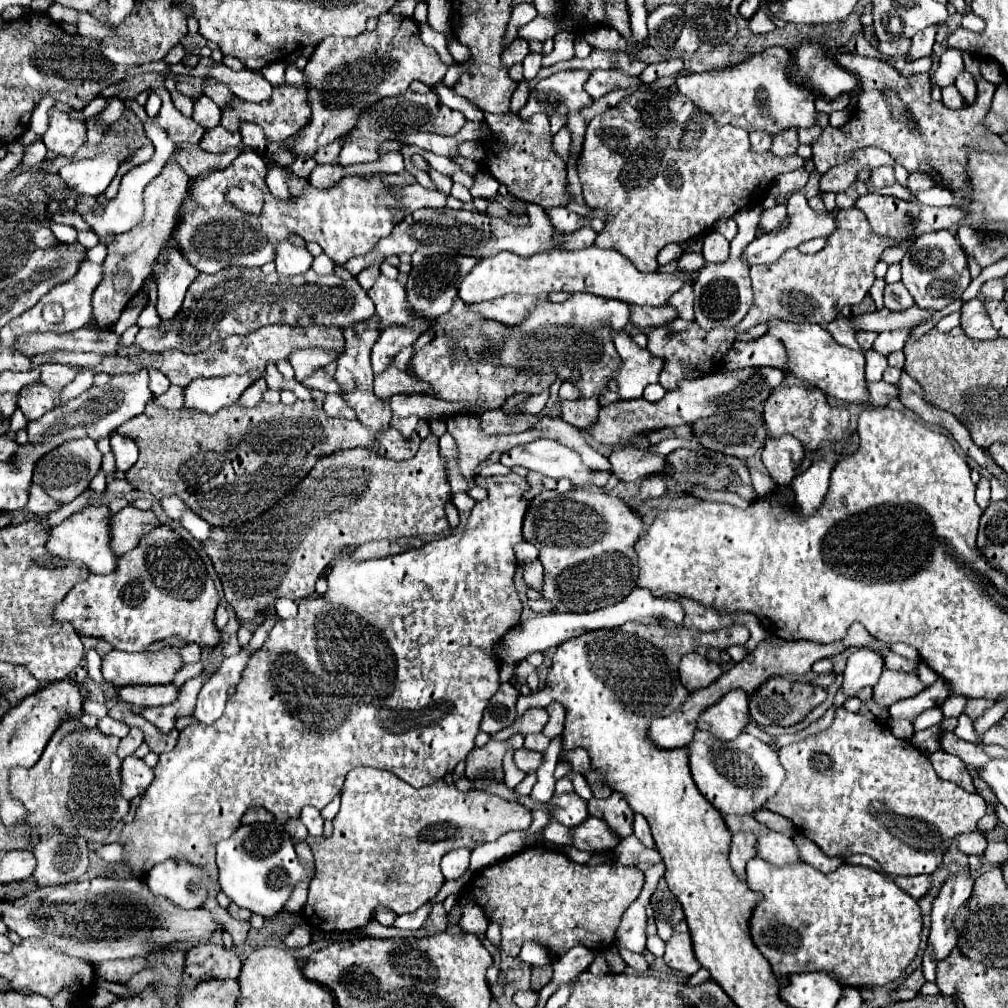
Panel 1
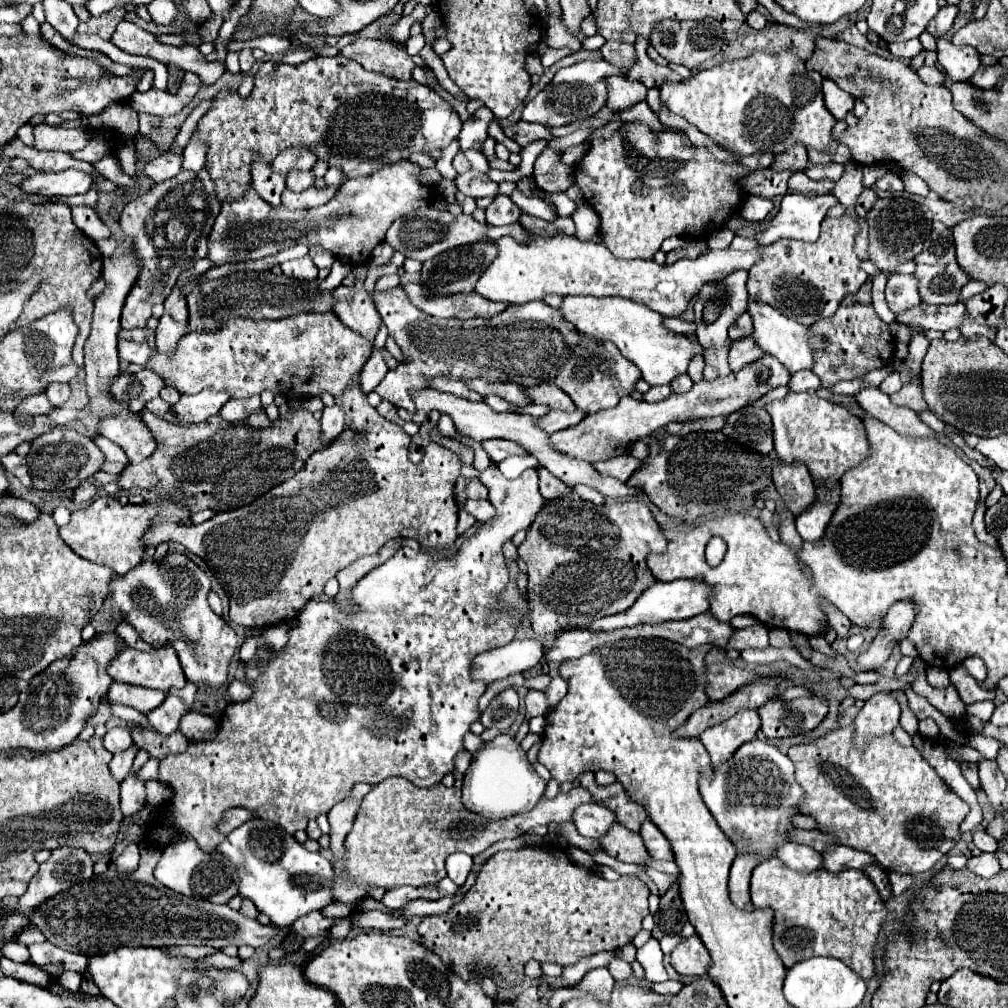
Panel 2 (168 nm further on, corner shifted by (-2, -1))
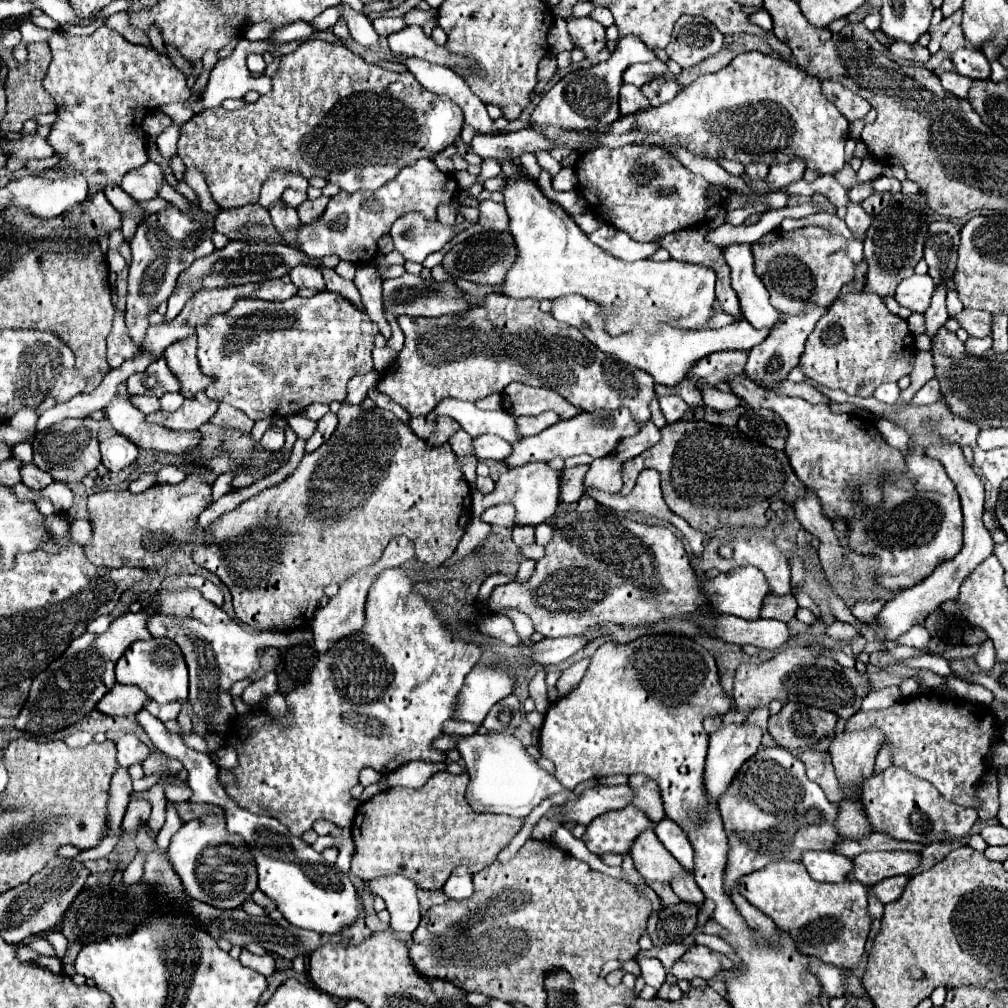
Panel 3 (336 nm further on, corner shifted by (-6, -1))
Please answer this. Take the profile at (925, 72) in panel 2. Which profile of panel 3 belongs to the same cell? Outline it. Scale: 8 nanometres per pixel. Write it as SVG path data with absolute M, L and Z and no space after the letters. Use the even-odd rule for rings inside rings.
M940 72L938 78L942 82L942 88L958 98L966 98L968 88L972 84L972 80L968 80L966 76L958 76L958 72Z

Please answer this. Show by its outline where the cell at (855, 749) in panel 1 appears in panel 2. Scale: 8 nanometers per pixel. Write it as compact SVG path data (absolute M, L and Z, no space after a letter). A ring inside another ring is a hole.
M852 726L838 728L810 744L798 744L788 750L796 766L796 780L806 792L800 812L816 818L822 832L836 834L840 844L876 856L878 864L888 872L918 874L934 868L934 864L960 840L960 824L970 806L952 792L914 746L900 746L892 734L886 734L868 742L864 750L856 750L852 746L852 732Z

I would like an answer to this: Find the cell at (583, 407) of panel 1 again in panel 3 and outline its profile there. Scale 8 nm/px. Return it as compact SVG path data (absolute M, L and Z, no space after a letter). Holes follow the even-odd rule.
M544 412L538 416L520 416L516 422L520 424L520 432L524 432L524 436L536 436L542 430L558 424L562 418L556 412Z

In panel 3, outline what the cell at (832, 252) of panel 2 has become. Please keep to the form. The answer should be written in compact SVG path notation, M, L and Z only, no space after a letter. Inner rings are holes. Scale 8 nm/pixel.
M808 226L790 232L776 228L752 244L754 270L770 292L770 302L778 312L796 316L804 312L806 304L830 308L840 288L854 278L854 262L848 258L846 248L848 240L826 228Z

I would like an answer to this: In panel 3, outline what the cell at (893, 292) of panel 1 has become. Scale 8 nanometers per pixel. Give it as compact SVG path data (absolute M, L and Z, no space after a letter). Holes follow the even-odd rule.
M928 274L924 276L910 276L902 280L902 284L896 288L896 302L912 312L924 312L930 304L930 298L934 294L934 282Z

